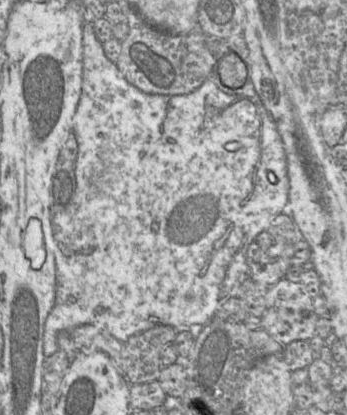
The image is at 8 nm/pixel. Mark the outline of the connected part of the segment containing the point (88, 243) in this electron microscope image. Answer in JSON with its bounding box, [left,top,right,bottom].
[43,23,290,358]

